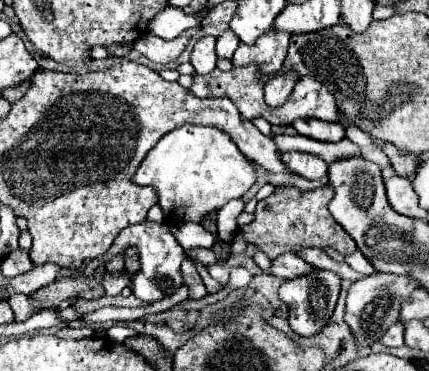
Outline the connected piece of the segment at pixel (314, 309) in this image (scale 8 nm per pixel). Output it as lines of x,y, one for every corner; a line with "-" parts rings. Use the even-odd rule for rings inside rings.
316,269
316,271
312,271
312,275
304,275
300,279
286,281
282,285
282,297
280,299
290,309
288,323
290,323
292,331
298,333
300,337
314,337
316,333
320,333
328,325
328,321
334,313
338,293
340,293
340,277
332,271
-
328,305
330,305
330,309
328,309

